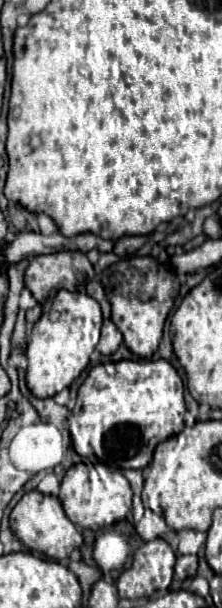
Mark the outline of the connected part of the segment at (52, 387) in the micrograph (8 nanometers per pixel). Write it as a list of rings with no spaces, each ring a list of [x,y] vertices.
[[[59,291],[49,307],[35,323],[27,343],[27,387],[35,397],[53,397],[69,387],[89,365],[101,331],[101,307],[87,293]]]

